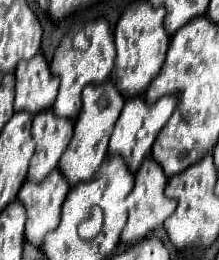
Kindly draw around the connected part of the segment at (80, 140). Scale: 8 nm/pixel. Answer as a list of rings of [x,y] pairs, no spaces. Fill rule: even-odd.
[[[110,79],[100,83],[100,85],[90,83],[90,85],[84,87],[84,91],[82,91],[82,109],[80,109],[78,119],[74,123],[74,135],[72,135],[64,155],[60,157],[60,165],[58,165],[58,169],[68,179],[70,185],[76,185],[80,181],[90,181],[94,177],[94,173],[98,171],[100,163],[106,157],[108,139],[110,139],[114,123],[116,123],[116,119],[122,111],[122,105],[124,105],[124,97],[120,95],[120,91],[114,87],[114,83]],[[102,93],[108,93],[108,99],[110,99],[110,105],[106,109],[98,107],[98,99],[100,99]]]

